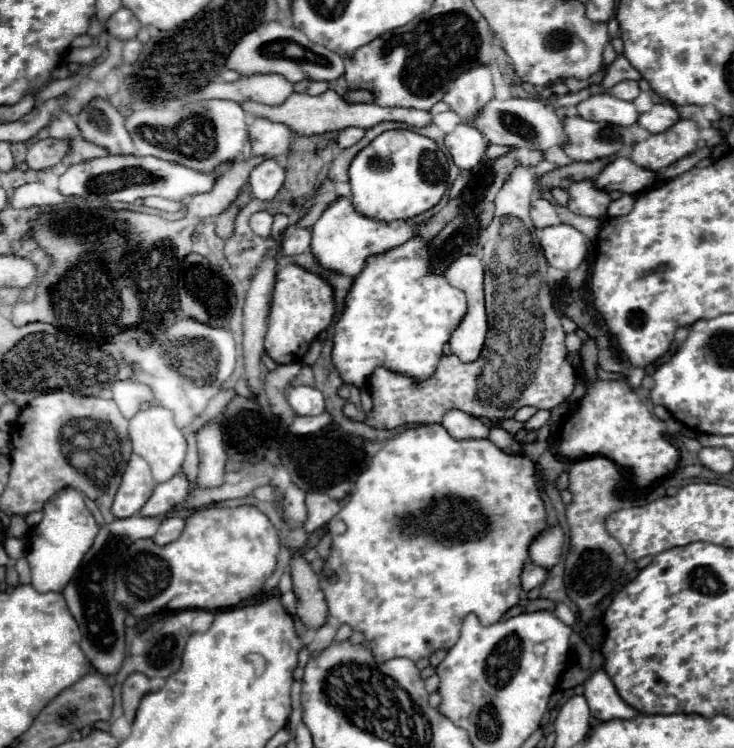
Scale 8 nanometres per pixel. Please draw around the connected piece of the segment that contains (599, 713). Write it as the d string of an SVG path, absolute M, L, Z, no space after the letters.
M604 670L594 672L586 684L584 684L584 696L588 700L590 712L596 720L600 722L608 722L608 720L616 720L616 718L632 718L638 716L640 712L628 704L624 704L624 700L620 700L612 680L608 678L608 674Z

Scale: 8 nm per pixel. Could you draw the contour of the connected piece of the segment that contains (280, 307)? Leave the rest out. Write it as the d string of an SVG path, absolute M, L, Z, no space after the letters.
M296 264L278 270L274 298L270 304L268 332L264 338L264 352L276 364L302 362L304 354L310 348L310 342L330 326L332 316L334 316L334 294L328 282L324 282L320 276L312 272L306 272Z

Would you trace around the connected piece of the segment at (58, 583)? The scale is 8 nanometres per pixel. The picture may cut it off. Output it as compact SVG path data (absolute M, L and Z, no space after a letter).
M70 486L54 492L48 498L48 504L44 504L42 512L44 512L42 522L30 532L26 552L26 560L32 572L32 586L38 592L62 592L64 586L74 576L76 568L80 566L80 560L92 546L100 526L86 508L84 496Z

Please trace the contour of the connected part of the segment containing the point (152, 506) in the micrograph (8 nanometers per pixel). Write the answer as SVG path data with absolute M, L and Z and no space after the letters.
M176 474L172 480L156 486L150 500L140 510L140 516L162 516L176 504L184 502L190 494L190 484L184 474Z

